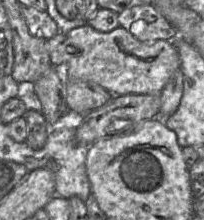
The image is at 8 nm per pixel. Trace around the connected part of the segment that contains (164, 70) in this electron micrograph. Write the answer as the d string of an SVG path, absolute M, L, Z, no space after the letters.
M86 23L69 31L67 38L69 45L77 49L77 54L66 62L68 78L94 82L112 96L159 95L180 68L179 53L173 41L143 42L120 26L110 32L100 32Z

